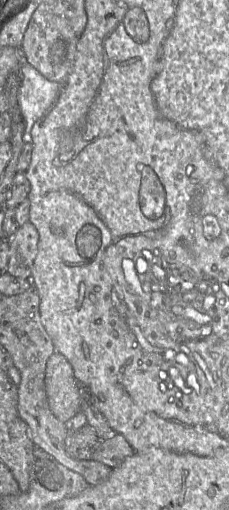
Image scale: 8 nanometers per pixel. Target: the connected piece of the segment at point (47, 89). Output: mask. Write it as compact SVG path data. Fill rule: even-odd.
M26 59L22 60L21 69L18 103L26 126L24 141L31 142L34 123L56 102L63 83L47 79Z

